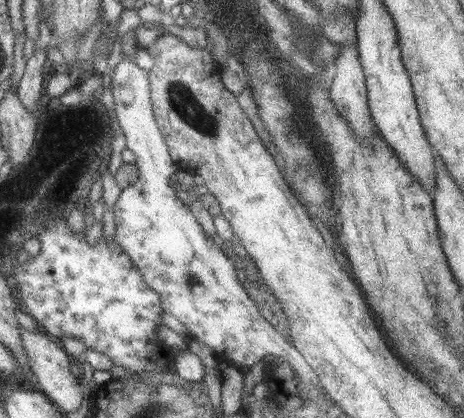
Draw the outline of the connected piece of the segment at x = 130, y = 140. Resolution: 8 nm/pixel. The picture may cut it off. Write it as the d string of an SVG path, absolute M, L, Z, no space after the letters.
M128 31L122 34L120 47L121 55L126 58L121 59L110 74L111 92L116 118L126 140L126 149L135 155L134 164L138 170L138 178L130 187L121 189L117 201L112 206L115 228L113 240L130 259L131 266L137 268L145 286L160 297L163 310L174 316L193 340L211 348L217 361L225 360L244 371L249 371L255 368L264 356L272 354L284 358L307 384L315 384L319 390L323 390L319 378L304 357L258 312L254 302L246 295L245 288L236 277L235 258L222 251L218 240L202 230L201 224L196 222L188 206L183 204L168 186L169 176L177 167L169 156L168 148L153 117L147 72L138 68L134 62L134 57L140 49L136 33Z

